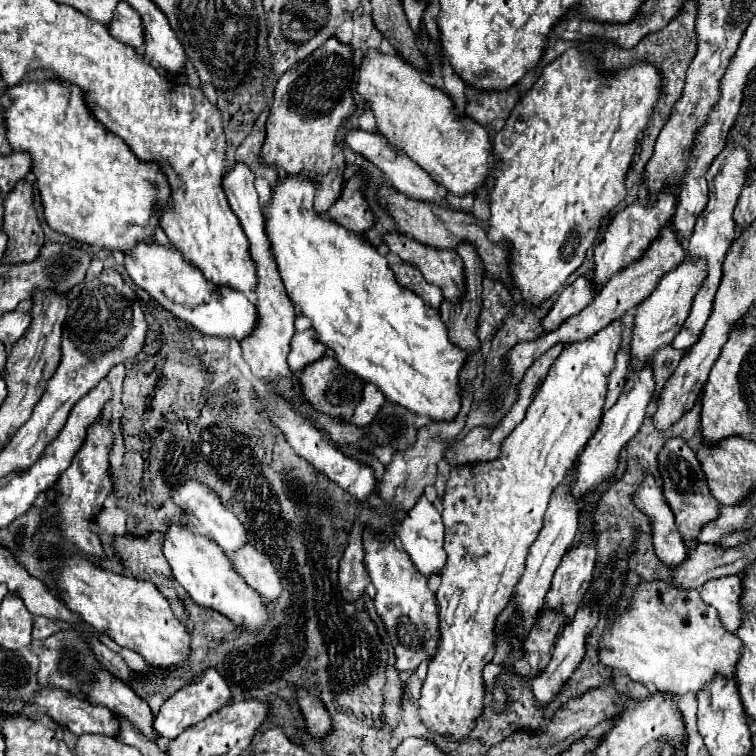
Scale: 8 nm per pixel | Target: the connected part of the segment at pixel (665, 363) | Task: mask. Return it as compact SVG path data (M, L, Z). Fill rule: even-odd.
M666 346L666 348L660 348L656 354L654 354L654 378L656 378L656 394L652 398L652 402L656 400L658 392L662 390L664 382L672 376L672 372L676 370L678 362L682 360L684 352L682 350L674 350L672 346Z

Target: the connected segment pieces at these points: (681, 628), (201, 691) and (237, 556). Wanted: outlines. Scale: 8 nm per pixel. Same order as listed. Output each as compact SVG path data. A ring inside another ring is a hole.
M652 580L640 582L626 610L606 626L598 642L598 656L602 666L610 670L622 670L630 680L648 686L652 692L672 692L682 696L686 692L696 694L696 690L702 690L704 684L708 684L708 678L714 678L714 674L732 678L740 658L740 638L720 626L716 610L700 602L698 590L680 590L670 582Z
M206 670L196 684L190 684L186 688L180 688L176 694L172 694L160 708L160 712L154 718L154 730L160 738L164 740L172 740L176 738L180 732L184 732L186 728L198 724L200 720L208 718L212 712L220 710L222 706L226 706L230 702L230 688L226 684L226 680L214 670Z
M244 544L240 550L228 554L232 568L236 574L244 578L244 582L256 590L264 600L276 600L280 594L280 576L274 570L272 562L252 548L250 544Z

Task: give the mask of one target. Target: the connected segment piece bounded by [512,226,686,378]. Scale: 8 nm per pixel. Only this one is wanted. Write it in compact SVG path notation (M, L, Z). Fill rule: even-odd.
M666 226L664 230L660 230L660 236L652 242L652 246L644 252L644 256L638 262L632 262L628 268L620 270L620 274L614 274L608 282L600 288L600 292L596 294L596 298L592 300L592 304L588 304L580 314L566 318L556 330L546 332L544 336L532 340L532 342L520 342L520 346L512 348L512 370L516 370L516 378L522 378L526 368L540 356L544 354L548 348L552 348L558 342L564 344L574 344L580 340L590 338L592 334L596 334L598 330L606 328L610 322L618 320L622 314L626 314L628 310L634 310L644 298L648 298L652 294L652 290L656 288L656 284L660 282L660 278L672 270L674 266L678 266L684 260L684 250L682 246L676 242L676 232L672 230L672 226Z

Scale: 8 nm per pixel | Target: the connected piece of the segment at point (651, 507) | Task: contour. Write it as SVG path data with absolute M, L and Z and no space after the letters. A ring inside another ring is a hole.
M652 474L644 476L638 490L632 494L632 502L650 520L656 556L666 566L676 566L676 562L682 562L688 548L686 548L680 532L676 530L674 514L666 502L666 498L662 496L662 488L656 484Z

